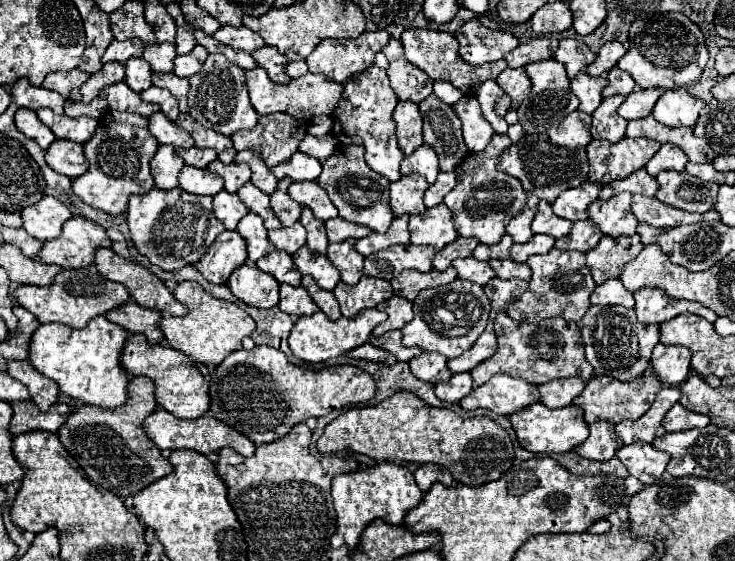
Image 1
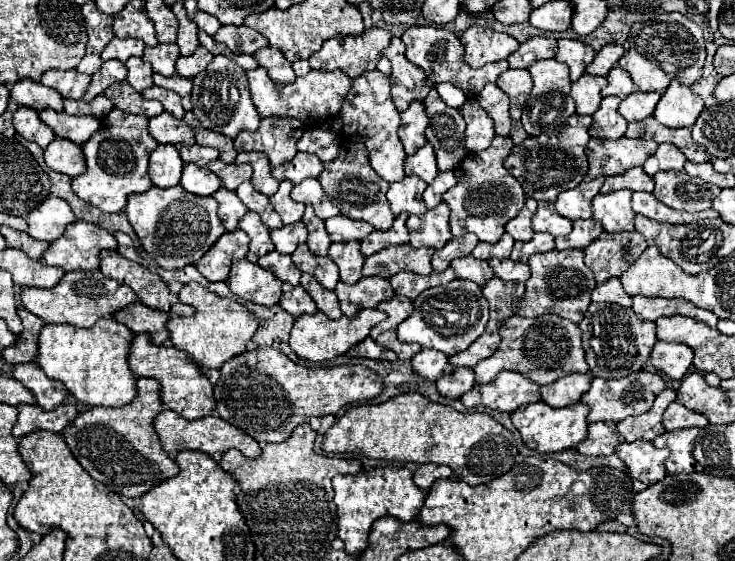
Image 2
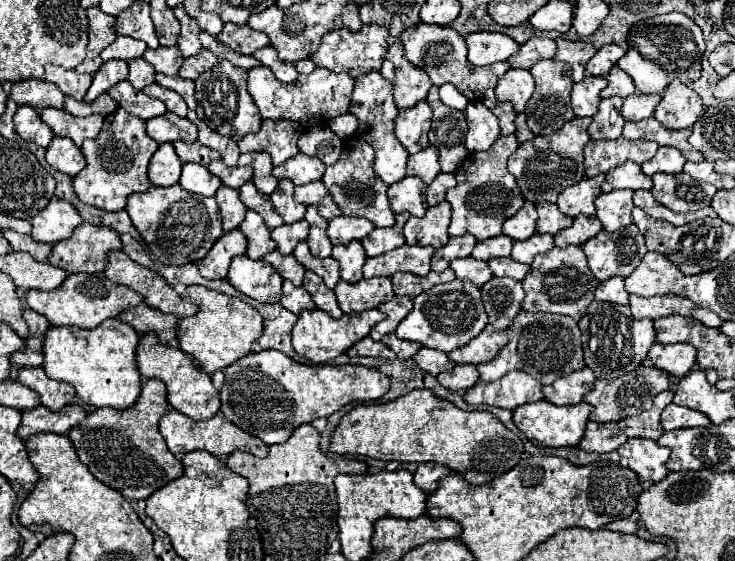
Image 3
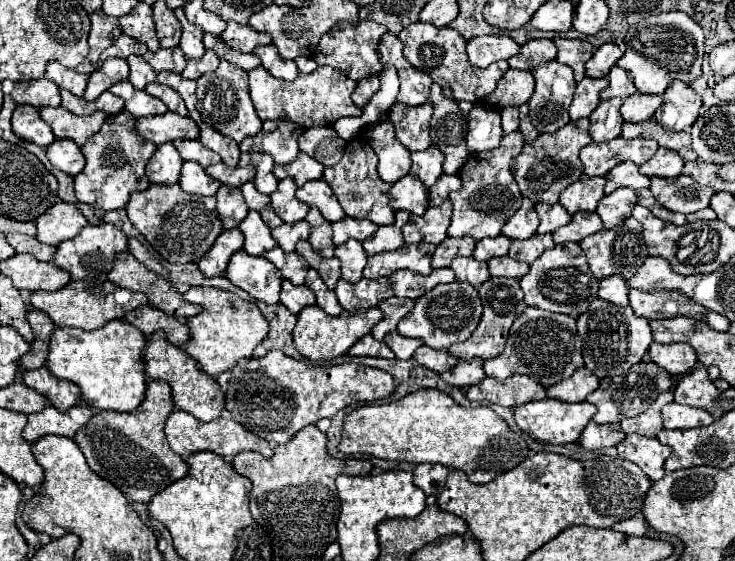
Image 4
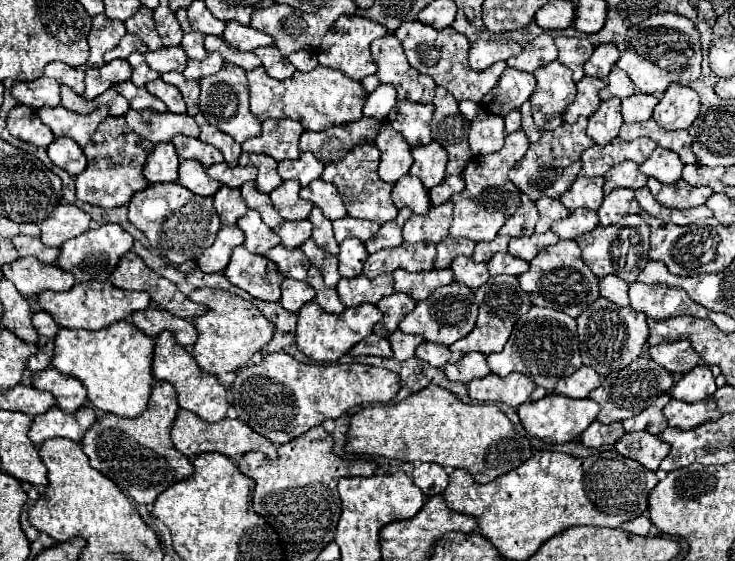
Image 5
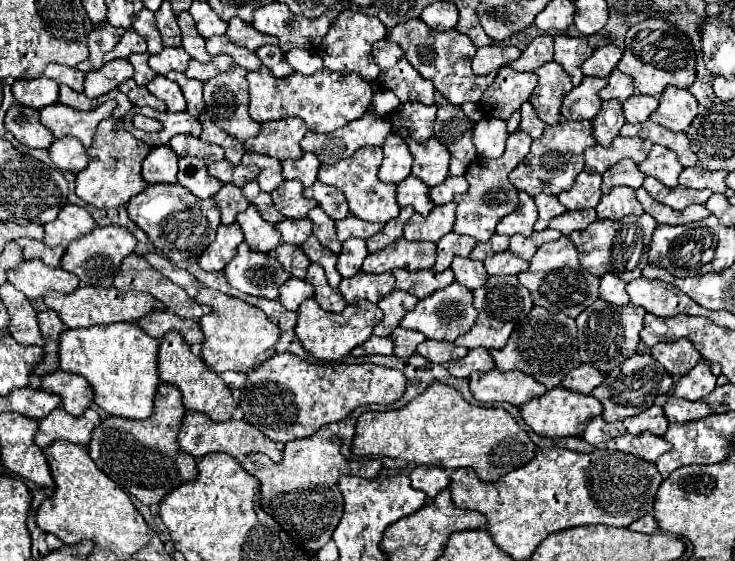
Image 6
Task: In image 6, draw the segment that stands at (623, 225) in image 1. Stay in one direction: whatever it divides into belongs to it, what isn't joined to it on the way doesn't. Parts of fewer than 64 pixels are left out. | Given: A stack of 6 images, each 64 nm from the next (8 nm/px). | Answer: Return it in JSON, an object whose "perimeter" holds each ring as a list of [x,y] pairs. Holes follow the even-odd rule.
{"perimeter":[[[612,188],[610,194],[602,196],[598,208],[598,218],[600,220],[620,220],[622,216],[628,216],[628,214],[636,214],[640,216],[642,214],[642,206],[640,202],[636,200],[636,192],[632,188]]]}

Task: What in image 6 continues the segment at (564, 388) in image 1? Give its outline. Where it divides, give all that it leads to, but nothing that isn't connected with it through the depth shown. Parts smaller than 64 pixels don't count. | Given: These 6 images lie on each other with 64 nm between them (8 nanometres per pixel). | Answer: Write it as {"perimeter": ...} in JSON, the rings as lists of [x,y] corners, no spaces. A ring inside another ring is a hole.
{"perimeter":[[[582,364],[562,380],[562,388],[580,394],[590,394],[596,386],[602,384],[602,380],[604,378],[602,374],[598,374],[596,368],[592,368],[590,364]]]}

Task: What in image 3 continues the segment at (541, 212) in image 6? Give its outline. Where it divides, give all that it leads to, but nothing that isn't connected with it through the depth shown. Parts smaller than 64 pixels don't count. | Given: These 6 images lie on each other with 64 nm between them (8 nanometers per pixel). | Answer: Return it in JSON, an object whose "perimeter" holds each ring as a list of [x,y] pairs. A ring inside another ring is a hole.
{"perimeter":[[[538,202],[536,204],[536,210],[538,210],[538,220],[536,220],[536,232],[544,234],[558,234],[560,230],[568,228],[572,224],[572,218],[568,218],[566,214],[558,212],[558,206],[556,204],[550,204],[550,202]]]}

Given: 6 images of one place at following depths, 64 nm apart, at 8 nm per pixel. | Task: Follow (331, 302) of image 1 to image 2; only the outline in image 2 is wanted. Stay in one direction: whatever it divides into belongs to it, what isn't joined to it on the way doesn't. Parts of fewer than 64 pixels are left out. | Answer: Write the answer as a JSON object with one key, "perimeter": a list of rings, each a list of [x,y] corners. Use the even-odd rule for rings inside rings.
{"perimeter":[[[302,274],[300,286],[312,296],[312,300],[314,300],[316,306],[318,306],[318,310],[324,312],[328,318],[340,318],[340,316],[342,316],[336,294],[334,294],[332,290],[322,288],[322,284],[318,284],[318,280],[314,280],[314,276]]]}

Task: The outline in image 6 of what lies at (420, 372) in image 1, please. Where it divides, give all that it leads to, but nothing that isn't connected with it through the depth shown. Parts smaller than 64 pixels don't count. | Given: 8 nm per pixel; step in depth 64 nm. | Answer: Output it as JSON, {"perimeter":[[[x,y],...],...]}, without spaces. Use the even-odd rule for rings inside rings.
{"perimeter":[[[424,340],[416,352],[434,364],[446,364],[446,362],[464,358],[468,354],[466,348],[456,348],[454,344],[442,344],[434,340]]]}

